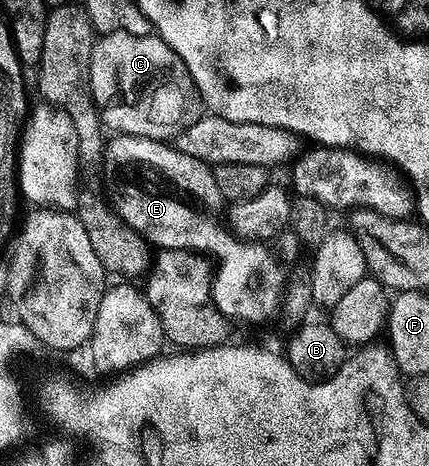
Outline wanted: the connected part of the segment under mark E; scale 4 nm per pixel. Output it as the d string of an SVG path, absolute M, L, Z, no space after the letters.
M117 134L106 143L100 168L113 211L154 249L178 248L213 257L223 255L235 244L222 220L223 197L213 177L213 168L199 158L183 154L164 140Z

